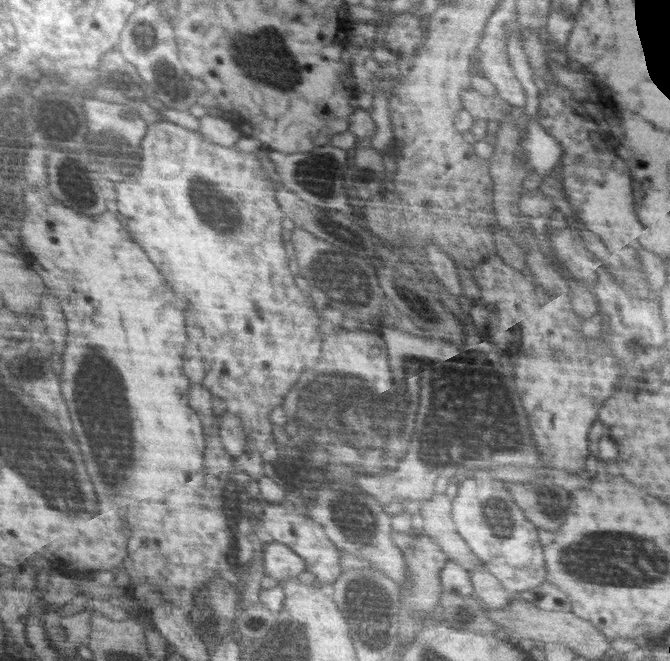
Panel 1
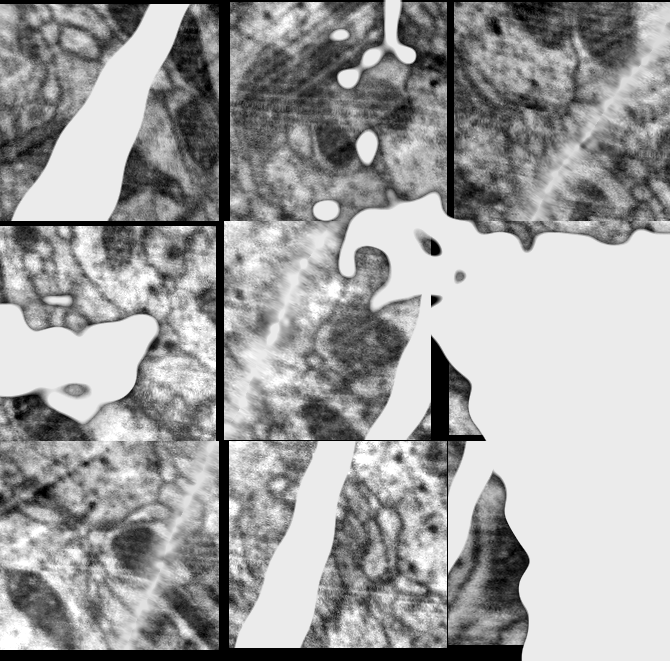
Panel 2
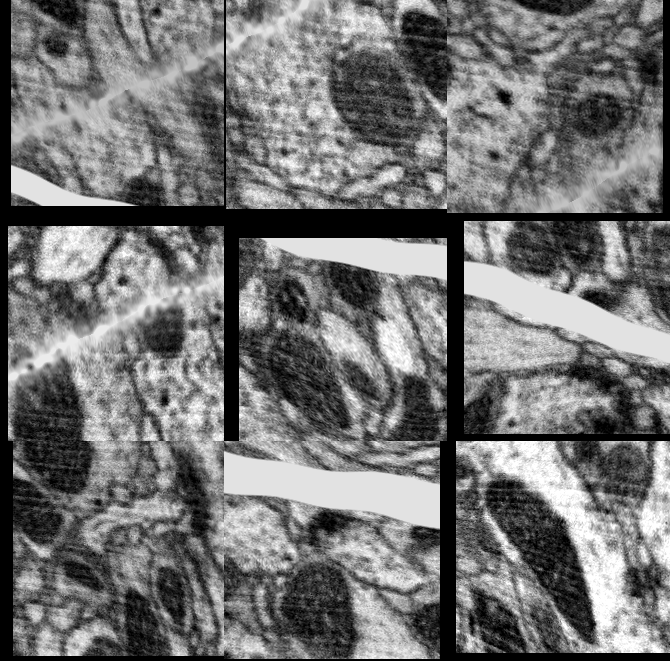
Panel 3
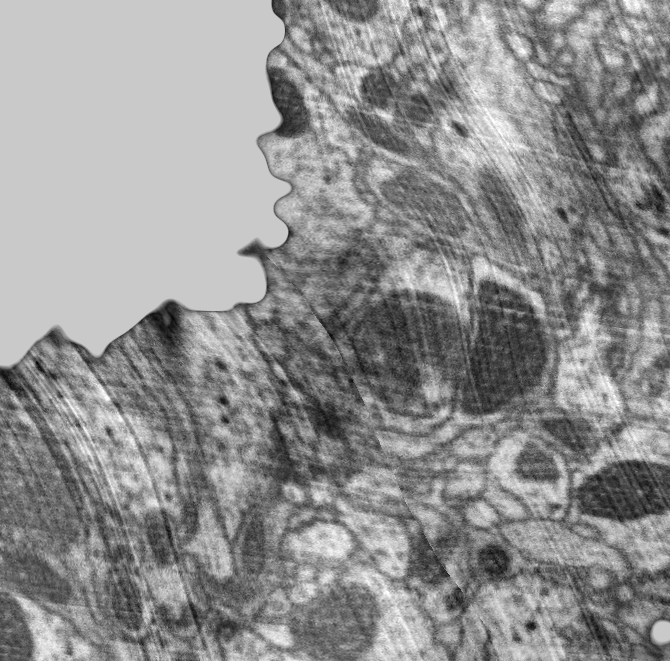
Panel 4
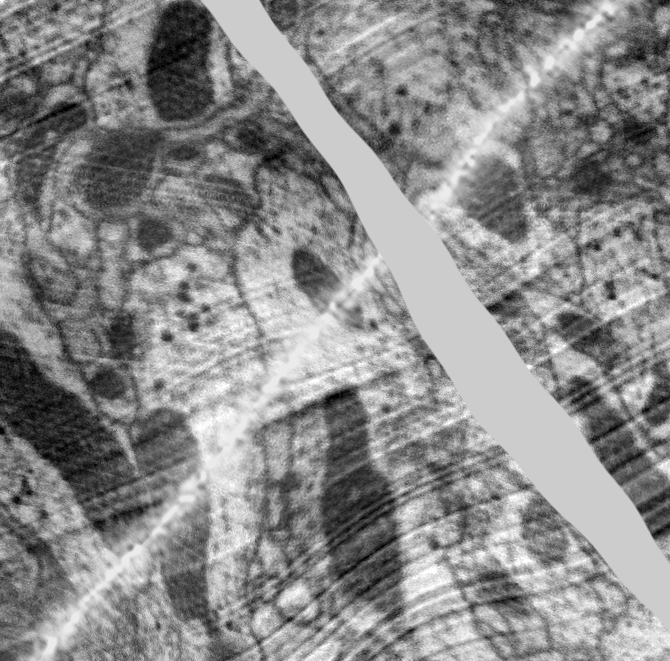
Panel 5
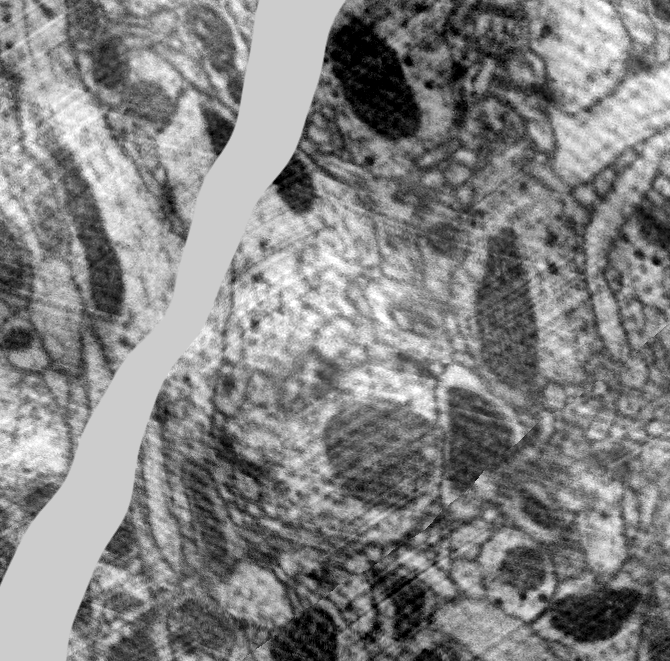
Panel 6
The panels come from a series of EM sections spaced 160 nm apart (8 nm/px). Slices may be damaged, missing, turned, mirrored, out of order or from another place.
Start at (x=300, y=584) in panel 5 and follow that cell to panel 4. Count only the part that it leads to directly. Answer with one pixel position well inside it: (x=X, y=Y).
(x=324, y=544)

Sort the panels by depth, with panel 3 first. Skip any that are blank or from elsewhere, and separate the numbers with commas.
3, 6, 4, 1, 2, 5

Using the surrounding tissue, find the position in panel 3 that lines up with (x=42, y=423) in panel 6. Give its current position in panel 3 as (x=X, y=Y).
(x=122, y=123)

